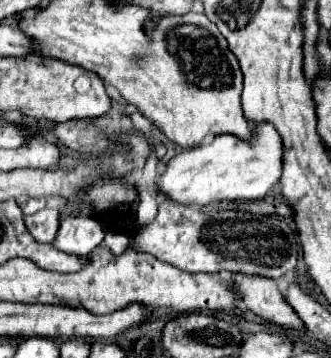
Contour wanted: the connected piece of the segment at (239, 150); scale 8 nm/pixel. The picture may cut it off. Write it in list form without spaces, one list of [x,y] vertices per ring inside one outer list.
[[[262,121],[252,129],[252,139],[244,141],[234,135],[216,135],[210,145],[198,145],[172,157],[158,179],[158,191],[180,205],[208,205],[212,201],[256,201],[282,177],[282,137],[270,123]]]

